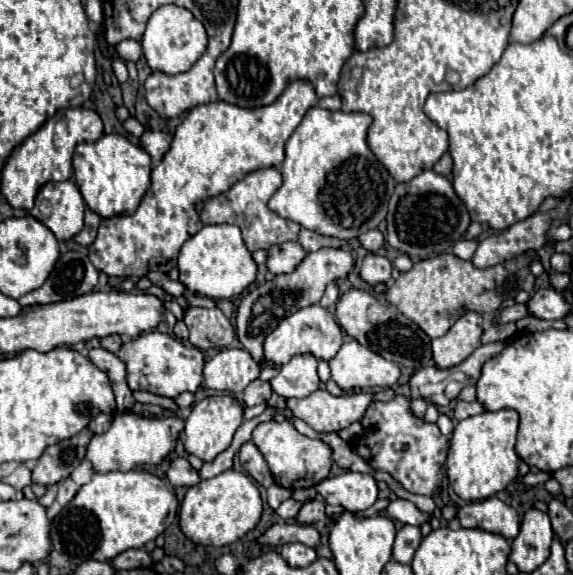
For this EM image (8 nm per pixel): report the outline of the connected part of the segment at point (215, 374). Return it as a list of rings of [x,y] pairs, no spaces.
[[[221,349],[205,363],[205,385],[215,391],[239,393],[261,373],[259,363],[245,349]]]

